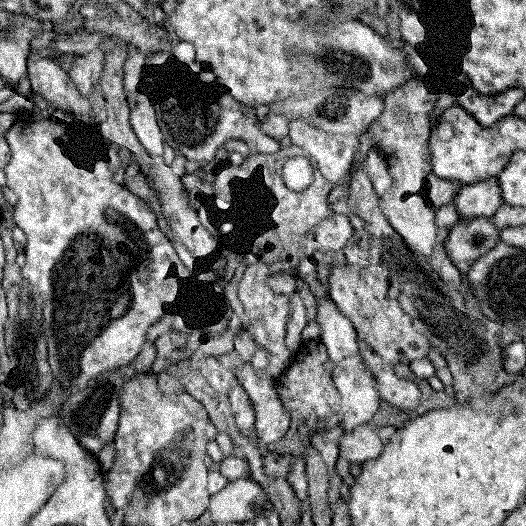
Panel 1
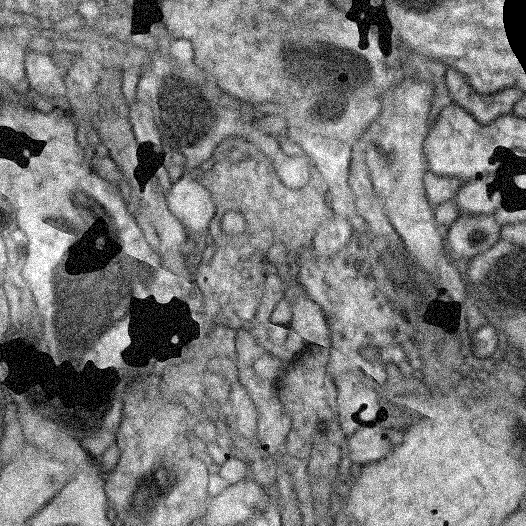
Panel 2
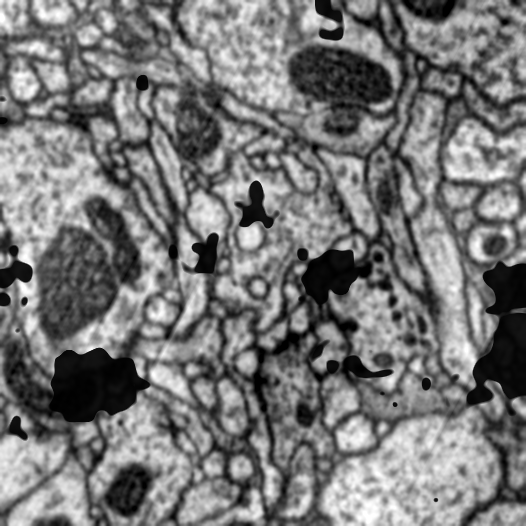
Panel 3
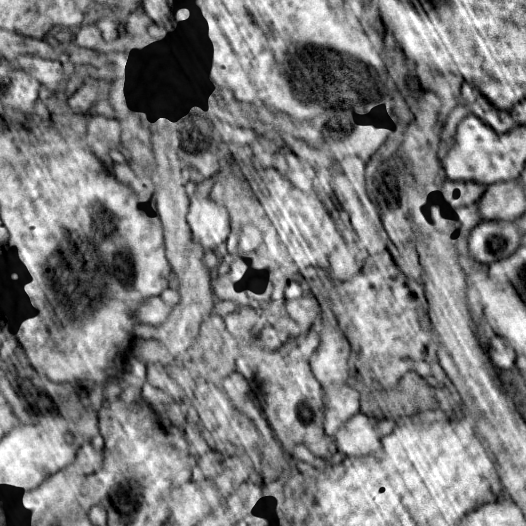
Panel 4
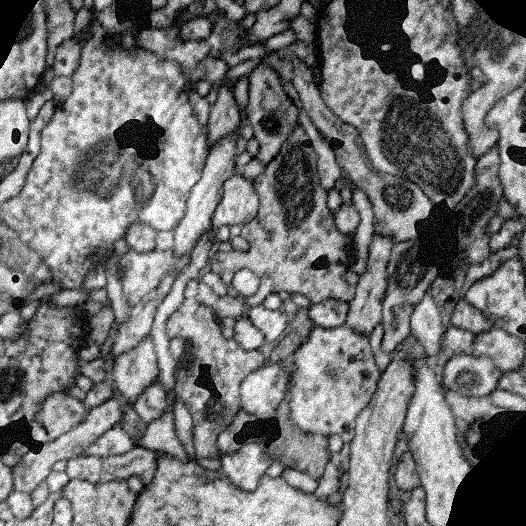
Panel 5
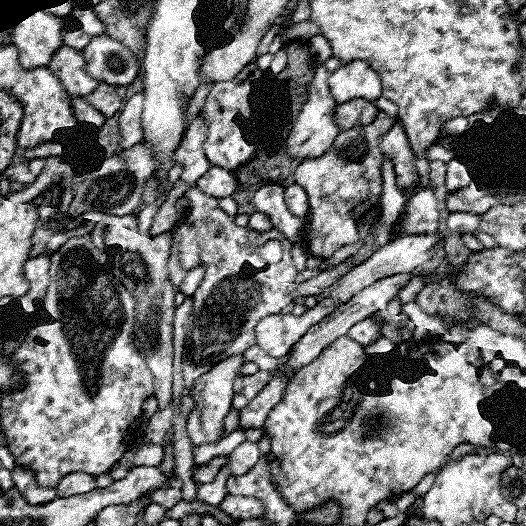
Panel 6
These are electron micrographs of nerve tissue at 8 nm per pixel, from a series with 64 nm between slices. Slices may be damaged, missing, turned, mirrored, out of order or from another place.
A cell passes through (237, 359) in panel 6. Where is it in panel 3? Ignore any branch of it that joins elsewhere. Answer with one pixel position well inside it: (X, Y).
(206, 135)

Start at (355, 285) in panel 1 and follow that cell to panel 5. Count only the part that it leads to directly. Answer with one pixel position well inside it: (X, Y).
(335, 376)

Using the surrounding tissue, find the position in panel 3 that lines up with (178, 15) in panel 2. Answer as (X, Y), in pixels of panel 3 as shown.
(195, 24)

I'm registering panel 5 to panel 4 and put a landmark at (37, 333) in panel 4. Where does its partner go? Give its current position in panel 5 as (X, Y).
(37, 192)

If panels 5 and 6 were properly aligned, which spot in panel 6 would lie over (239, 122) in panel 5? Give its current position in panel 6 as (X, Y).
(236, 403)

